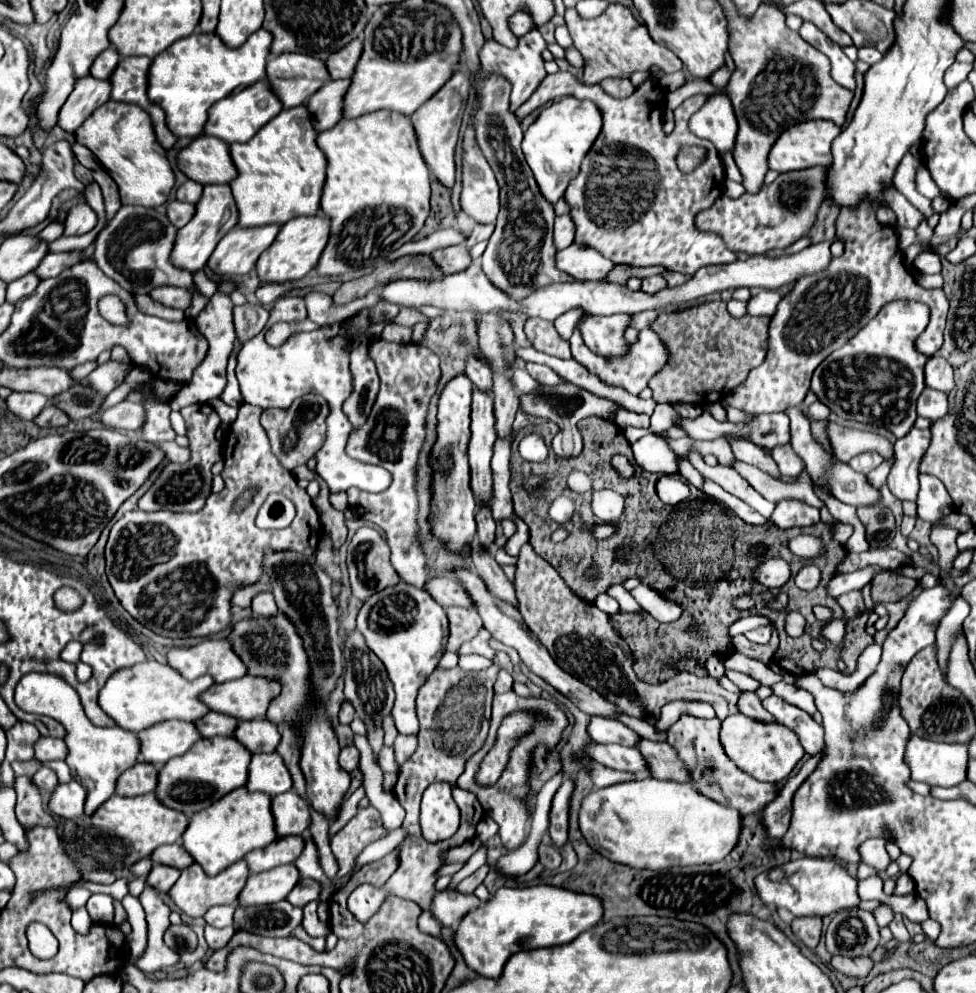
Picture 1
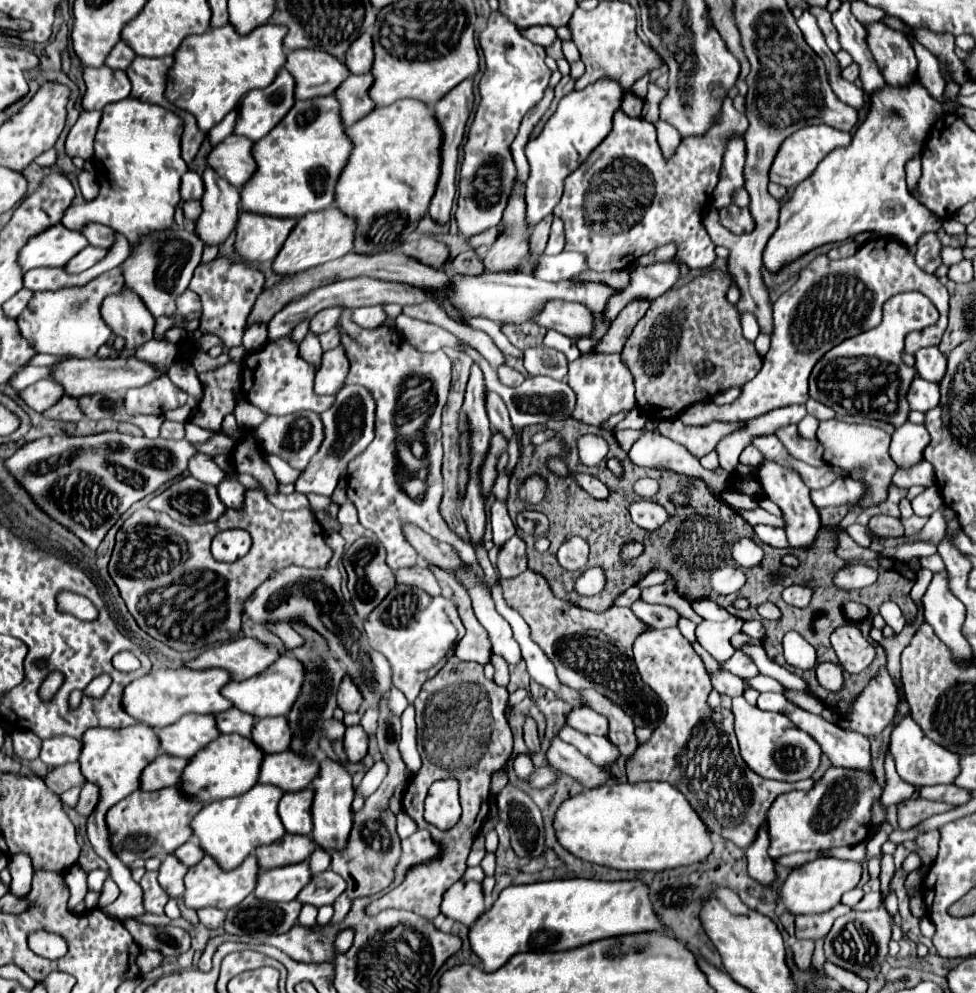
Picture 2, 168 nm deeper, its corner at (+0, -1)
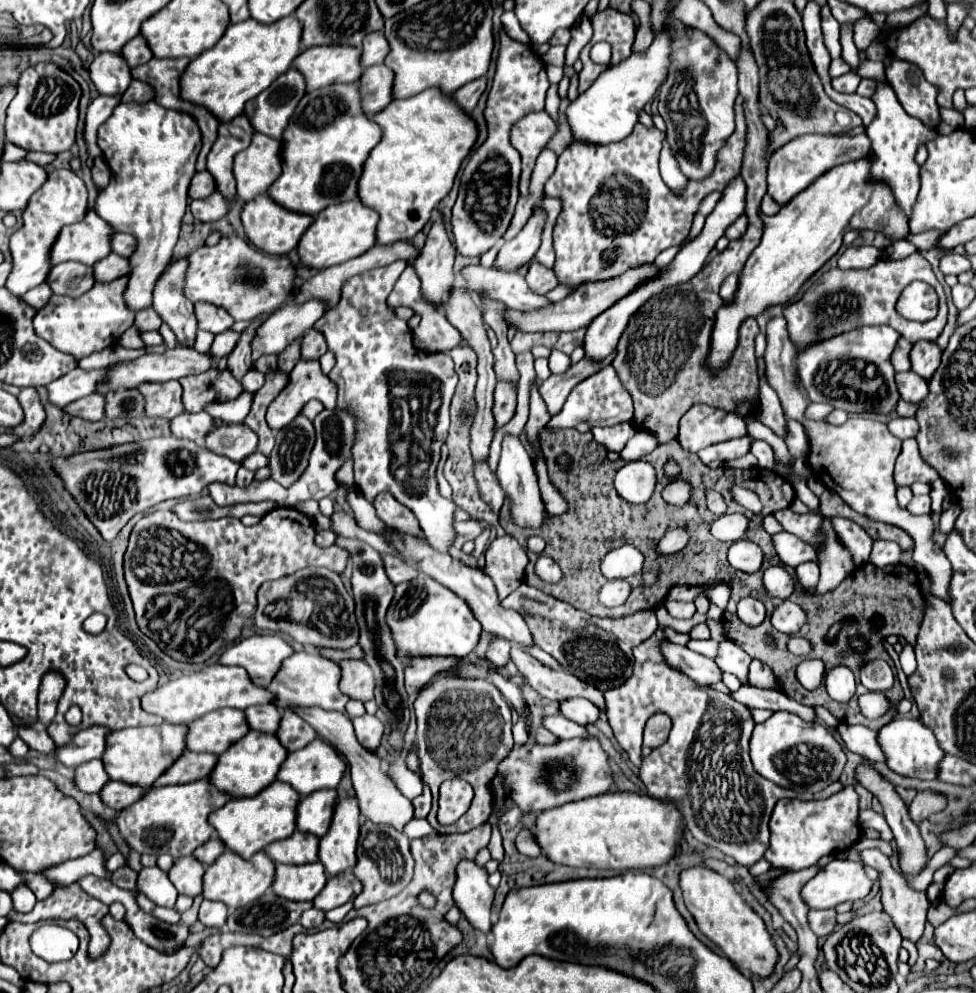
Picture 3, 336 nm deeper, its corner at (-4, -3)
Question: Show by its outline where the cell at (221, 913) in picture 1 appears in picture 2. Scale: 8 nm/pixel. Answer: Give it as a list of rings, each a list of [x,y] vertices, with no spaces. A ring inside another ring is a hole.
[[[208,907],[208,909],[200,909],[200,911],[198,911],[198,917],[200,917],[200,923],[202,923],[204,927],[208,927],[208,929],[218,929],[218,927],[224,923],[226,913],[220,911],[220,909]]]

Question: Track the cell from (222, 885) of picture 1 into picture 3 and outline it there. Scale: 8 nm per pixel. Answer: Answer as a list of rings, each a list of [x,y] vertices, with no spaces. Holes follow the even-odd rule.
[[[226,849],[216,859],[216,863],[212,863],[206,869],[202,895],[212,901],[222,901],[228,905],[228,911],[234,911],[236,907],[244,907],[244,903],[260,899],[260,895],[264,895],[264,891],[272,885],[274,871],[276,871],[276,865],[264,851],[258,851],[252,859],[240,859],[240,855]]]

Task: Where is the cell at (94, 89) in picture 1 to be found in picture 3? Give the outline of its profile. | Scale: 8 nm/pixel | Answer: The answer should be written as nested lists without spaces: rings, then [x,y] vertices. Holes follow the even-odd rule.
[[[98,53],[90,65],[90,77],[102,95],[122,95],[130,81],[130,67],[122,53]]]

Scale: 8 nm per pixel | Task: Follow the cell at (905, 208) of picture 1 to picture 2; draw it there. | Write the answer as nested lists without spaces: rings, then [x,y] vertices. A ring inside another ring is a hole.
[[[922,233],[918,237],[916,243],[918,251],[916,251],[916,265],[924,271],[924,273],[934,273],[936,267],[940,265],[940,241],[936,237],[936,233]]]

